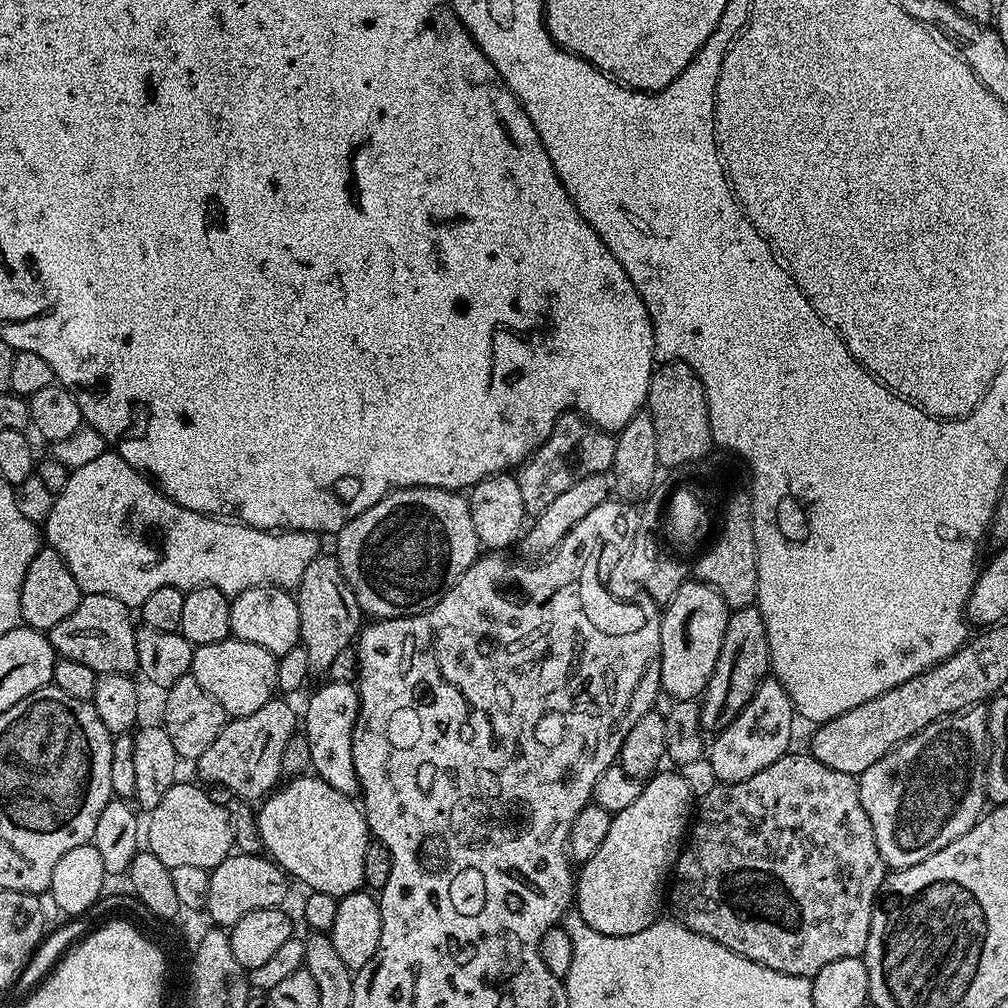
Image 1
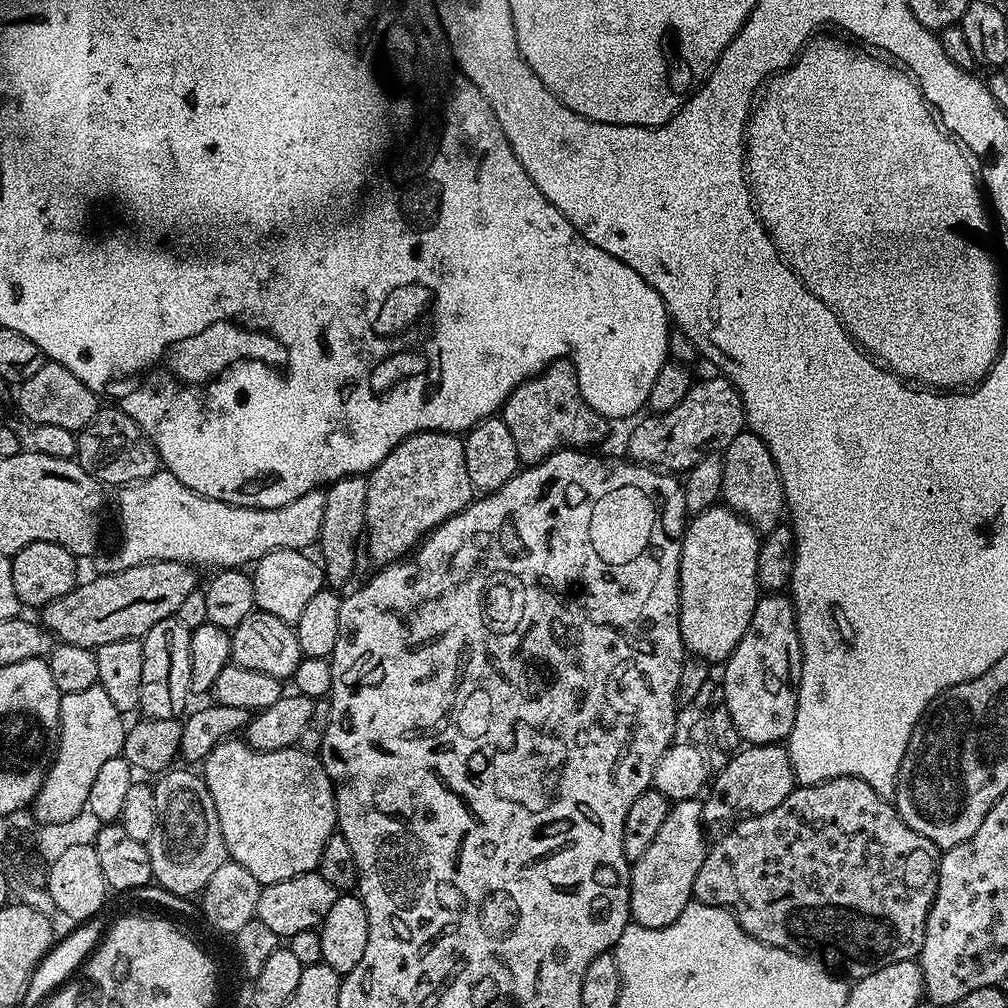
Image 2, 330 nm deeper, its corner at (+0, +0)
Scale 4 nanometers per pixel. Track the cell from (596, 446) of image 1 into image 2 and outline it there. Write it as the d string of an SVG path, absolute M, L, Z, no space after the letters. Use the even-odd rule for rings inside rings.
M571 359L555 360L542 372L524 380L504 401L502 418L514 438L520 463L531 466L540 463L564 442L566 446L592 446L608 436L609 421L594 411L580 393L580 379Z

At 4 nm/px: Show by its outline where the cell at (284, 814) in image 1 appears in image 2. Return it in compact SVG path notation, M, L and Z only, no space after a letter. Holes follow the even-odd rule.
M243 739L240 740L217 743L202 760L202 775L214 798L218 822L222 826L222 838L228 847L231 863L250 870L250 874L254 874L262 886L317 871L322 858L322 846L326 846L326 838L330 838L330 834L338 828L336 793L319 755L303 752L298 746L260 752Z

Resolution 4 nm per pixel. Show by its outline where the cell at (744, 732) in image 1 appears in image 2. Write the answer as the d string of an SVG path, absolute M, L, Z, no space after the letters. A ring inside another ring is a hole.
M761 595L750 626L746 626L746 634L742 634L738 646L723 665L722 704L730 710L741 741L749 745L780 744L787 741L792 732L796 690L800 683L800 632L796 628L796 611L791 595Z

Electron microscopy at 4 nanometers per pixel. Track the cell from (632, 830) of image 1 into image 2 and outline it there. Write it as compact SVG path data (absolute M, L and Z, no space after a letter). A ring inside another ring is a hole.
M699 799L679 800L668 809L666 822L654 842L646 848L646 854L638 858L630 868L631 919L647 928L670 926L686 910L693 899L694 878L706 855L706 844L700 830L700 815L704 808Z

